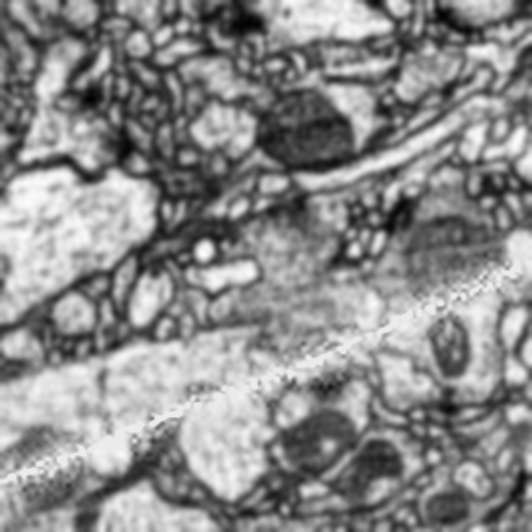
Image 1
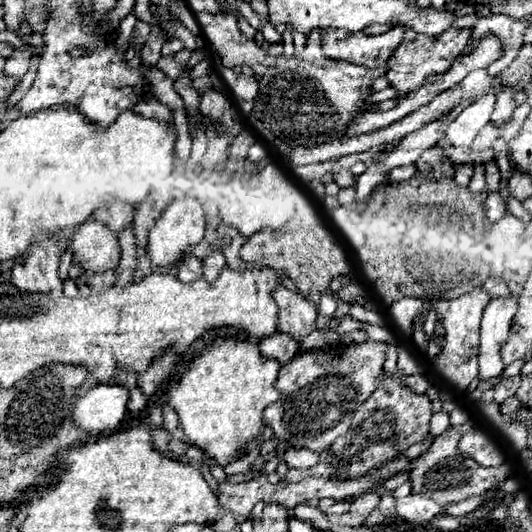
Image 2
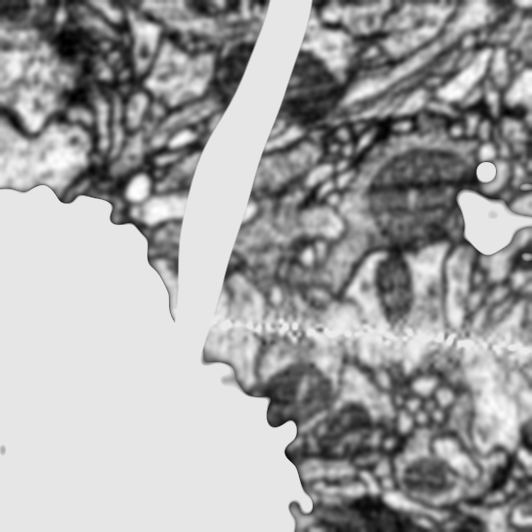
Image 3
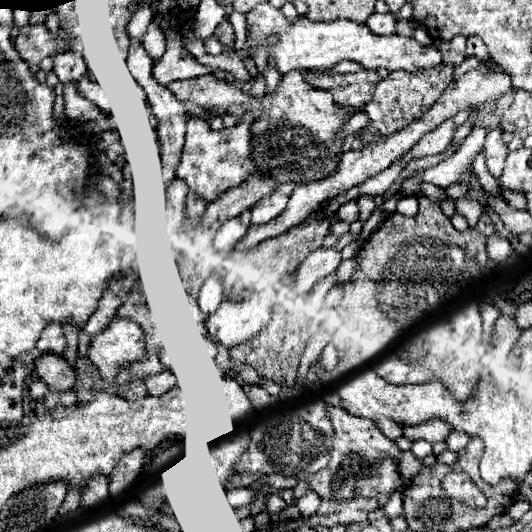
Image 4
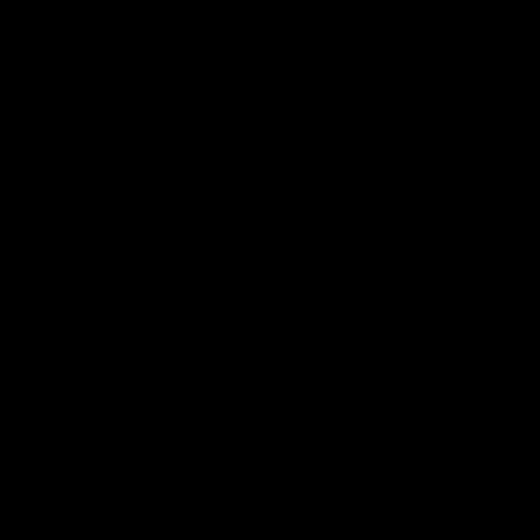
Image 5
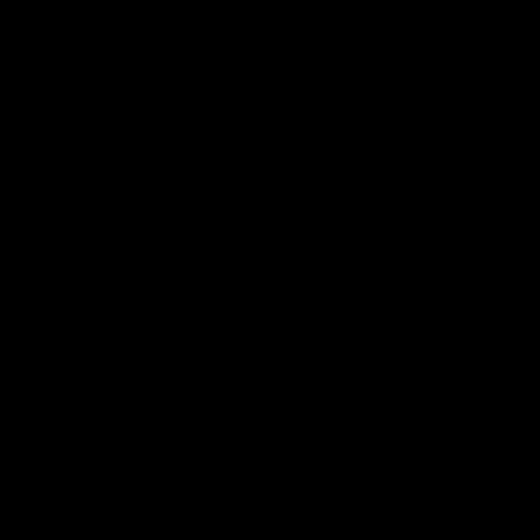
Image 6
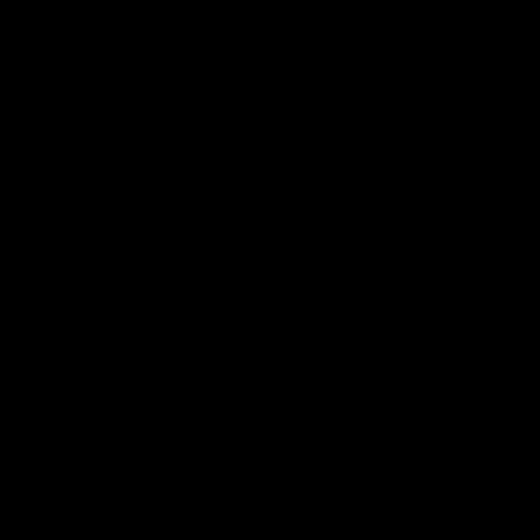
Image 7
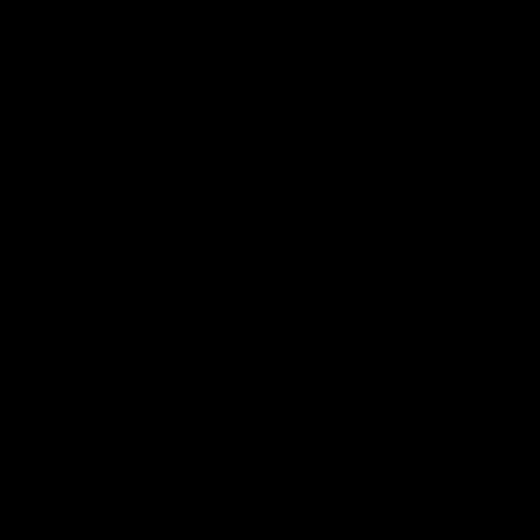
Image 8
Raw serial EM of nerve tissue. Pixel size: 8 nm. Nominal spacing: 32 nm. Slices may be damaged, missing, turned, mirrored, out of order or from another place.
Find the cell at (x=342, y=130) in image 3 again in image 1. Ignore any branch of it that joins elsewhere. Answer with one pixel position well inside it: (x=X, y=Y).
(x=370, y=200)

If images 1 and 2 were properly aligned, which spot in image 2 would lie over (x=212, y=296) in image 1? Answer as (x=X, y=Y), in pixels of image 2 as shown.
(x=244, y=236)

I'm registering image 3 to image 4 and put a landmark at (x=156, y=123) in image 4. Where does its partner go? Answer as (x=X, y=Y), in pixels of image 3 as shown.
(x=130, y=39)

